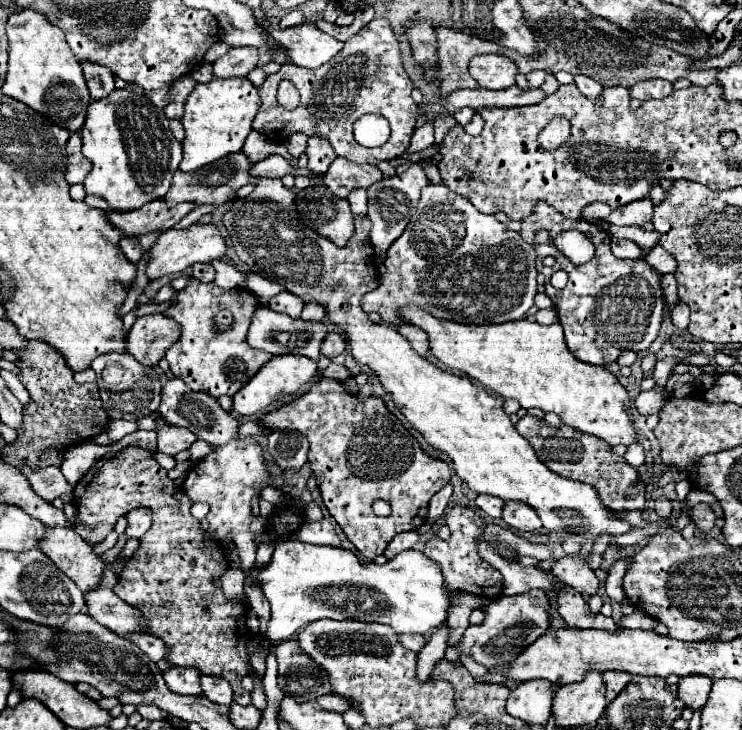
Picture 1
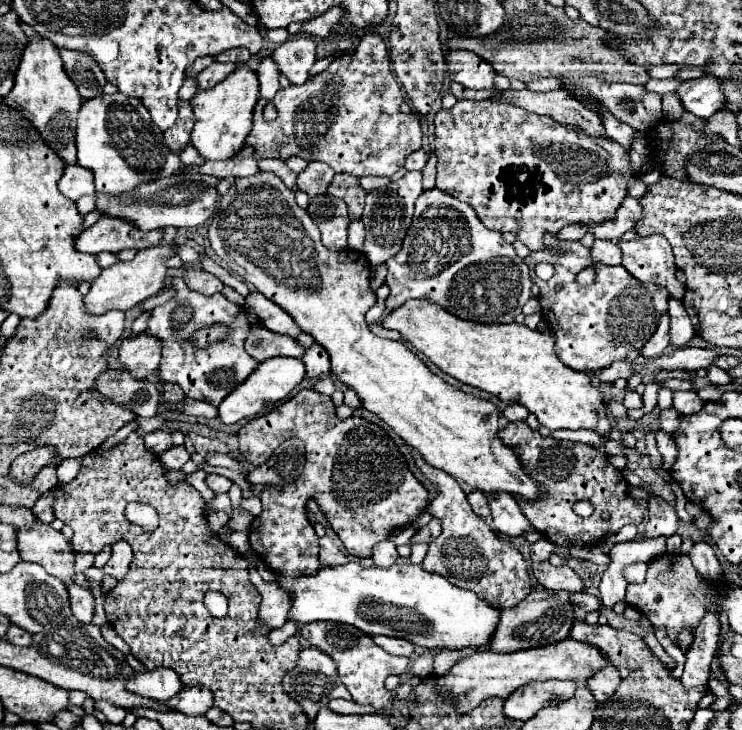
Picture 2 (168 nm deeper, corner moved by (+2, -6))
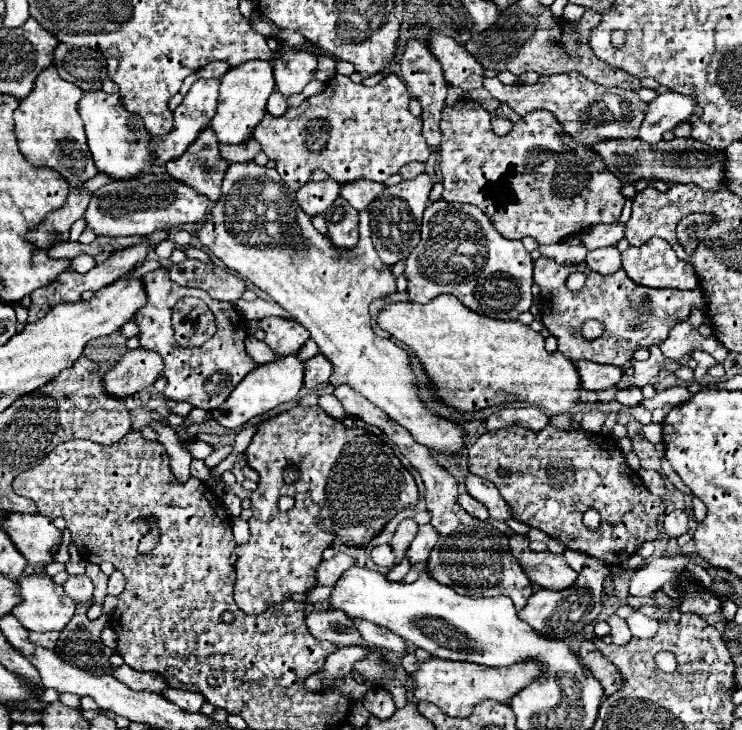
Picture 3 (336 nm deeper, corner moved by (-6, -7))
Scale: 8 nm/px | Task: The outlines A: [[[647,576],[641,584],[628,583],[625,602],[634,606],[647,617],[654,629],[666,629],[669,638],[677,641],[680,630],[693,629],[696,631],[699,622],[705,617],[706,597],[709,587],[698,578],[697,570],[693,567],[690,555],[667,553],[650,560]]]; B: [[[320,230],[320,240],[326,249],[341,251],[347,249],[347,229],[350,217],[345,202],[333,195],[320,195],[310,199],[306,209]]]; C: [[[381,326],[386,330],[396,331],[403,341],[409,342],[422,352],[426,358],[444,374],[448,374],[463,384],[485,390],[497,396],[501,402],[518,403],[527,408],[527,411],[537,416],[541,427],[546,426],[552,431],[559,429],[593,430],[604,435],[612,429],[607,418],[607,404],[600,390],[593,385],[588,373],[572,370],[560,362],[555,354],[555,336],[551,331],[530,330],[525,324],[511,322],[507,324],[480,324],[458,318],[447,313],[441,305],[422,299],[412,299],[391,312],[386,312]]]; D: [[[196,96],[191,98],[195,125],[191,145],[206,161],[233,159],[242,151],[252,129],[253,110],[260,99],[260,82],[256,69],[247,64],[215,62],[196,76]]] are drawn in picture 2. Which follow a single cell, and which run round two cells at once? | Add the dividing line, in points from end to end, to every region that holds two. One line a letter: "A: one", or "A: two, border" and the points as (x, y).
A: one
B: one
C: one
D: two, border (236, 65), (234, 69), (215, 85), (198, 92)

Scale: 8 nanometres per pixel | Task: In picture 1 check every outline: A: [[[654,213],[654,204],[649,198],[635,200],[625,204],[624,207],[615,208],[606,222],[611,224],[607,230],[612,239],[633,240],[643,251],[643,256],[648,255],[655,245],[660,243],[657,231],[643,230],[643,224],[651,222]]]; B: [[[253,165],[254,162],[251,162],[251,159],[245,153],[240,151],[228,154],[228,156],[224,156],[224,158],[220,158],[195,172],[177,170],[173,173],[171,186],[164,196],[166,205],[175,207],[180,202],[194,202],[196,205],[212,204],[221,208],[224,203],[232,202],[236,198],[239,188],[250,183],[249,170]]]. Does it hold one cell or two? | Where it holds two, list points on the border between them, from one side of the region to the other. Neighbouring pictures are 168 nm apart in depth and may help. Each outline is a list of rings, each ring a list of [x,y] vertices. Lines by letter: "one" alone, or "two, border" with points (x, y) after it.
A: two, border (611, 224), (622, 226), (639, 225), (641, 227)
B: one

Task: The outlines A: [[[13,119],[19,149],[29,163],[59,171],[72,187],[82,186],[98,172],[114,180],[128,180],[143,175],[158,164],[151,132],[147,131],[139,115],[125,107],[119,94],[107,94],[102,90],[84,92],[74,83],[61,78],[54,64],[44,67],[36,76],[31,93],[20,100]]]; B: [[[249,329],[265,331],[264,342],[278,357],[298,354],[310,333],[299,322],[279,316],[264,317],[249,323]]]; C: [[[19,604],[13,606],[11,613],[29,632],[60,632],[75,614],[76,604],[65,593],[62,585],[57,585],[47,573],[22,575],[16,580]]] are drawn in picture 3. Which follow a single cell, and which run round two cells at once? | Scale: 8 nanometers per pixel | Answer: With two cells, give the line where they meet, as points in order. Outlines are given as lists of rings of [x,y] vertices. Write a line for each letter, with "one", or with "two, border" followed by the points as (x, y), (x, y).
A: two, border (85, 92), (76, 108), (83, 123), (87, 149), (97, 172)
B: one
C: one

